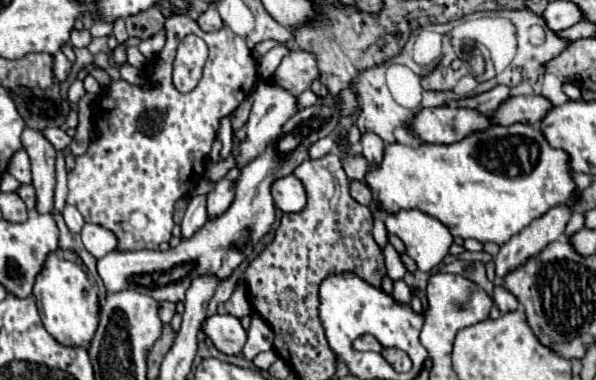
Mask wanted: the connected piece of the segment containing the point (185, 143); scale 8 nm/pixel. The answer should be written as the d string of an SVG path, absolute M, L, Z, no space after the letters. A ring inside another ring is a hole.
M171 16L167 20L167 44L155 58L153 70L147 74L145 86L131 86L125 80L113 80L109 94L97 100L101 106L95 112L95 130L97 136L89 144L89 150L75 158L75 168L69 172L69 196L67 204L75 206L85 222L99 224L119 238L117 250L159 250L161 242L171 240L173 232L173 206L175 200L185 196L203 176L205 162L209 160L211 146L217 138L219 118L233 114L233 110L251 94L257 82L257 64L253 50L247 40L237 36L233 30L223 28L217 32L203 32L197 22L187 16ZM187 34L201 34L205 44L209 46L209 58L203 68L203 78L197 88L187 94L177 92L173 86L173 60L175 46L179 46L179 38Z

